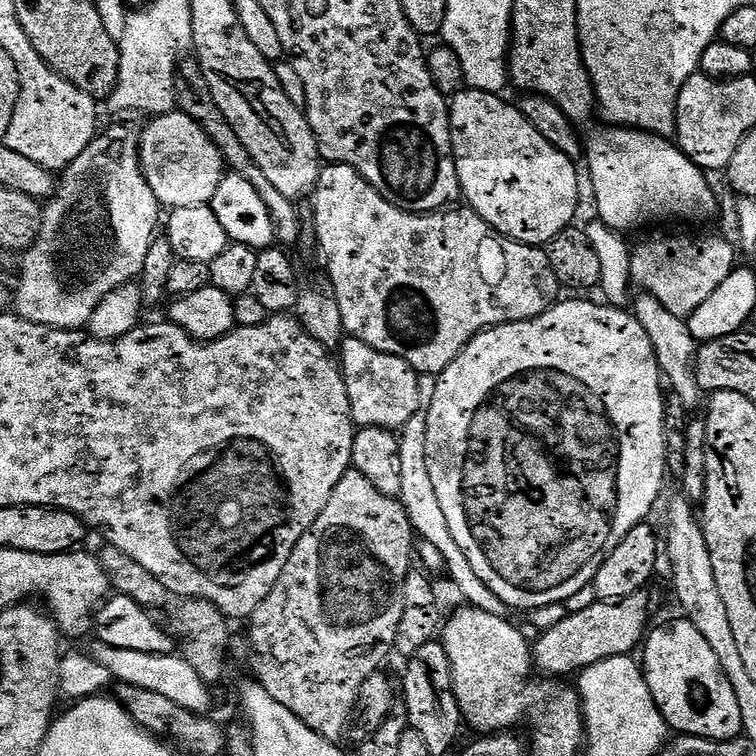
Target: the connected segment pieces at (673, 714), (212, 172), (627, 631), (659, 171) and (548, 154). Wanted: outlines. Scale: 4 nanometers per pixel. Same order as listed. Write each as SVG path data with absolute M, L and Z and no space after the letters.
M677 618L673 624L668 624L665 628L653 627L643 641L643 650L644 677L669 729L686 736L701 736L703 740L734 740L743 733L744 723L742 710L738 710L738 694L734 694L734 686L730 686L730 678L726 678L722 662L718 662L718 654L710 650L710 642L702 638L698 626L694 626L689 620Z
M179 110L157 116L144 133L138 136L140 169L144 180L154 190L154 198L168 210L182 206L211 205L214 190L226 174L226 165L218 146L186 113Z
M646 590L635 592L632 595L628 595L625 599L622 600L615 600L615 601L595 601L592 602L592 605L589 606L589 608L584 608L581 610L581 612L574 611L571 614L568 614L565 618L562 619L562 621L558 622L557 625L550 626L549 629L546 629L544 631L541 631L539 638L536 639L534 643L534 664L537 669L540 668L545 677L548 678L568 678L564 676L568 676L573 672L573 674L579 673L581 670L589 668L590 666L594 666L595 664L602 664L604 663L604 660L606 658L614 658L615 656L622 656L625 655L625 653L633 653L634 648L636 649L641 645L641 642L643 641L643 638L645 637L645 634L648 630L648 625L646 626L648 622L648 616L650 614L650 592Z
M599 127L586 136L586 160L588 156L588 180L596 199L595 215L607 228L629 234L635 228L656 224L659 220L704 220L715 214L716 196L708 185L709 177L703 168L690 162L671 139L634 128Z
M468 90L461 91L456 97L451 97L450 115L452 118L452 152L456 155L460 191L467 207L474 209L495 232L500 233L501 237L517 240L519 244L531 246L547 246L553 243L560 233L575 221L572 219L576 216L576 203L580 200L580 180L576 177L577 165L570 158L566 158L566 154L556 152L554 146L550 146L546 142L546 138L542 138L538 134L538 130L534 130L530 126L530 122L526 122L522 118L520 111L508 112L507 106L500 104L501 97L499 95L473 94Z

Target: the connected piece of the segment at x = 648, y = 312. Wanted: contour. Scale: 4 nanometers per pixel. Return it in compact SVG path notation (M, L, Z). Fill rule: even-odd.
M640 294L634 300L634 315L642 322L642 330L650 334L650 342L654 346L656 361L660 367L661 377L672 389L671 395L682 398L685 409L692 410L700 404L702 389L696 377L696 353L698 342L692 337L689 321L682 316L670 314L662 302L647 294ZM636 304L636 308L635 308Z

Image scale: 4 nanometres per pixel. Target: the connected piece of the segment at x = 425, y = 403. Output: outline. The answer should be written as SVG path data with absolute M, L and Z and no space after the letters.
M421 373L419 375L419 406L410 422L404 424L399 435L399 454L401 455L402 490L399 501L407 511L413 531L423 540L433 543L442 554L445 571L450 574L459 594L472 606L475 611L494 614L496 617L507 619L510 609L501 599L474 573L473 567L466 560L465 554L458 549L458 544L450 534L446 524L446 516L438 503L438 496L431 485L429 470L426 467L426 422L428 421L427 408L433 404L434 390L437 389L437 377Z

